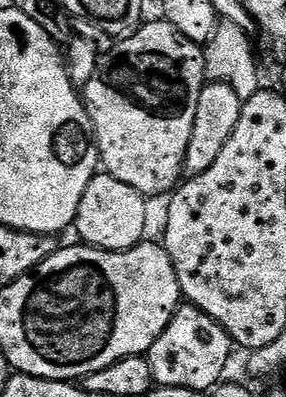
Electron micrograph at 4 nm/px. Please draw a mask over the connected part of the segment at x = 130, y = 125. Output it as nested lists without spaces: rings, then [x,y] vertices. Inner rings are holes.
[[[157,18],[149,24],[119,39],[111,52],[103,51],[97,57],[94,73],[85,81],[84,103],[90,116],[92,139],[98,150],[98,159],[105,175],[120,178],[124,186],[132,186],[141,196],[151,198],[173,193],[183,179],[188,142],[196,122],[196,106],[202,89],[208,83],[206,54],[203,45],[192,42],[169,24]]]

